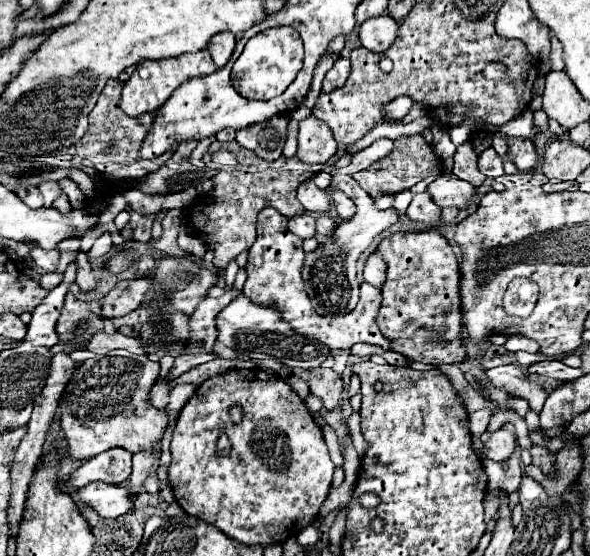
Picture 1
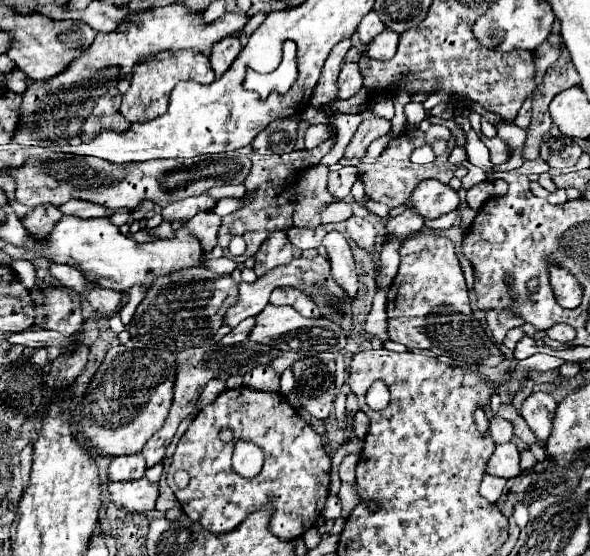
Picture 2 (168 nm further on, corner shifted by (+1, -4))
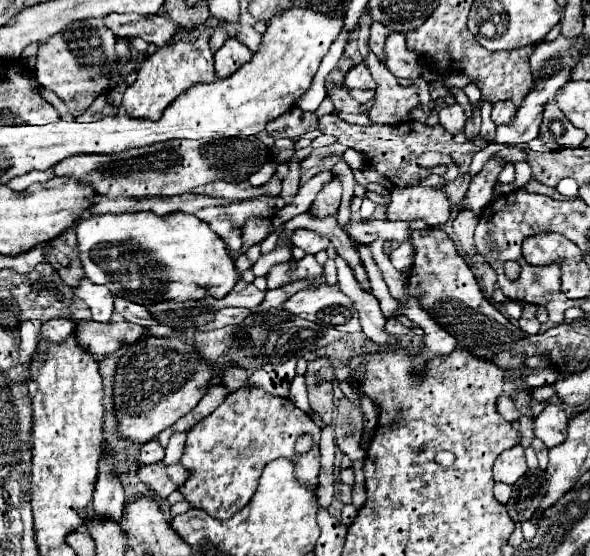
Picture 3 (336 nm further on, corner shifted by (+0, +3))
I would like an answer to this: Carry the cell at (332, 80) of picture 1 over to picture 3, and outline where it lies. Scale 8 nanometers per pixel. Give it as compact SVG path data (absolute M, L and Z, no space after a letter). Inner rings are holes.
M359 64L355 68L351 68L345 74L345 86L347 88L365 88L365 90L375 90L377 84L369 74L369 68L365 64Z

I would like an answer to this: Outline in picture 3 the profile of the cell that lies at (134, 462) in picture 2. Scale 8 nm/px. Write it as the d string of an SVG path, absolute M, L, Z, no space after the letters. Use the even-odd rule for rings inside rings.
M151 440L151 442L143 444L139 462L141 464L155 464L155 462L161 462L163 456L165 456L165 448L159 444L159 440Z

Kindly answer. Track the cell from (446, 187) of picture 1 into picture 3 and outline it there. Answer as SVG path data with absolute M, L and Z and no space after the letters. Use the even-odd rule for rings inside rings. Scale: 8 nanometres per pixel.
M409 186L393 188L391 204L387 206L387 220L425 220L431 226L445 224L451 214L451 204L443 190Z

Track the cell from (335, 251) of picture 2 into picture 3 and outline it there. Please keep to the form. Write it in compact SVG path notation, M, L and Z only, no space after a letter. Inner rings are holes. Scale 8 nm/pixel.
M337 256L335 262L337 262L337 270L339 270L339 274L337 274L339 280L337 282L343 288L343 292L355 302L355 308L359 312L359 322L363 326L363 334L371 342L375 342L375 344L379 344L383 348L395 348L399 340L397 340L397 336L385 332L385 316L383 316L383 312L379 308L377 298L373 294L369 294L369 292L363 292L359 288L359 284L355 284L353 270L347 268L347 264L343 264L341 256Z

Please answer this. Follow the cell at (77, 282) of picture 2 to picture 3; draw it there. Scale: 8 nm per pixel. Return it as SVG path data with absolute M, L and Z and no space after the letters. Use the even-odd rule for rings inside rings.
M89 278L81 282L79 288L73 290L81 300L87 302L87 306L93 312L93 320L97 322L111 322L111 314L113 314L113 294L107 286L97 286L93 284Z

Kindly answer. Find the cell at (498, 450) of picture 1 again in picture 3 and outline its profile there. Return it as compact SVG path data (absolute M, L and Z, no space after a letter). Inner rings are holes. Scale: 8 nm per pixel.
M515 446L515 448L501 452L493 464L495 482L503 482L509 486L513 486L519 480L519 476L523 476L525 472L527 472L527 462L523 458L521 446Z

